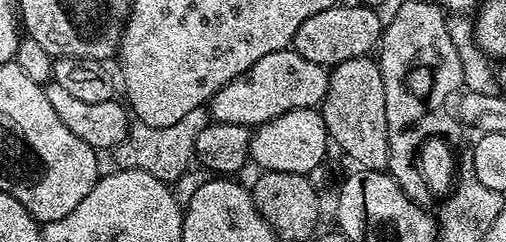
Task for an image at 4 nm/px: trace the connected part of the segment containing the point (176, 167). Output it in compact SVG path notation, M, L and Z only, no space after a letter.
M203 106L186 113L178 125L169 127L151 127L142 122L129 126L128 136L116 148L114 156L117 168L126 171L145 171L158 177L164 183L172 185L183 175L189 174L191 163L194 163L198 133L207 127L210 115Z

